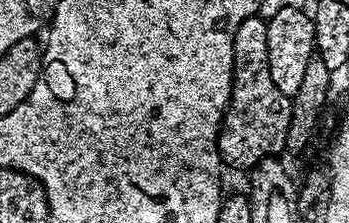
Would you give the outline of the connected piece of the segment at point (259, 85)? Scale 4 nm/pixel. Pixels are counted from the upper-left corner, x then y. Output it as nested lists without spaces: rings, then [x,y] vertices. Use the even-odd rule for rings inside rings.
[[[255,16],[244,20],[234,33],[234,87],[230,93],[230,104],[226,107],[226,115],[222,118],[222,131],[218,134],[218,151],[222,153],[222,161],[234,170],[249,172],[257,162],[265,158],[278,156],[286,150],[286,137],[294,114],[291,98],[284,96],[276,83],[272,81],[272,72],[268,69],[268,28],[267,19]]]

